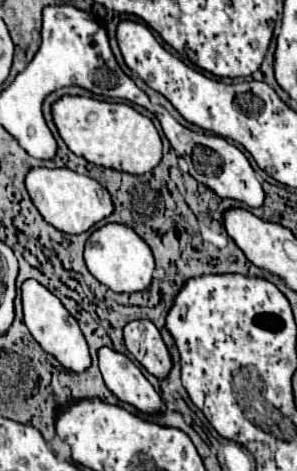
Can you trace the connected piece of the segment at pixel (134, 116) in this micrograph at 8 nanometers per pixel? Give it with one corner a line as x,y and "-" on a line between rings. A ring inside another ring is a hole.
62,97
52,107
54,123
68,149
88,163
130,175
150,173
162,159
162,141
154,123
126,103
106,103
90,97

